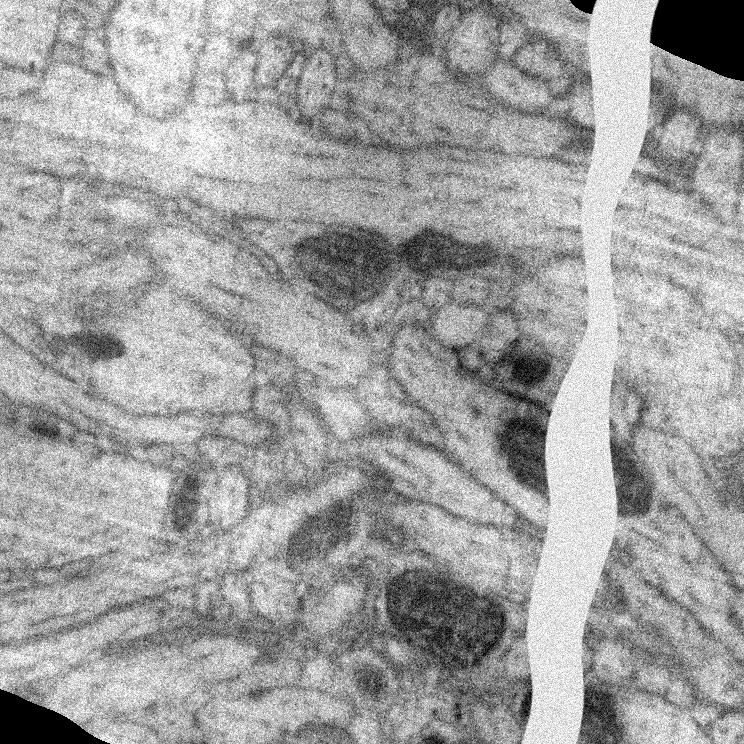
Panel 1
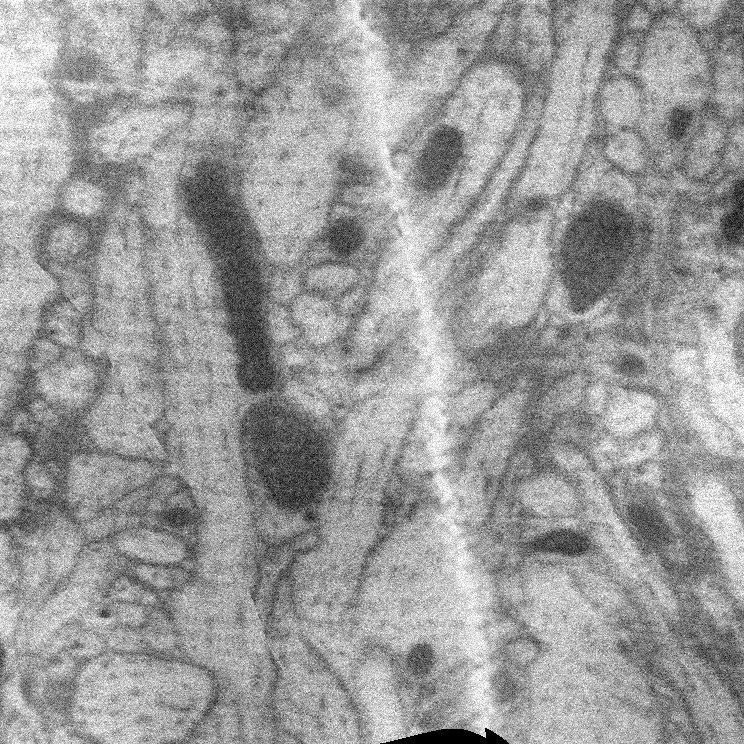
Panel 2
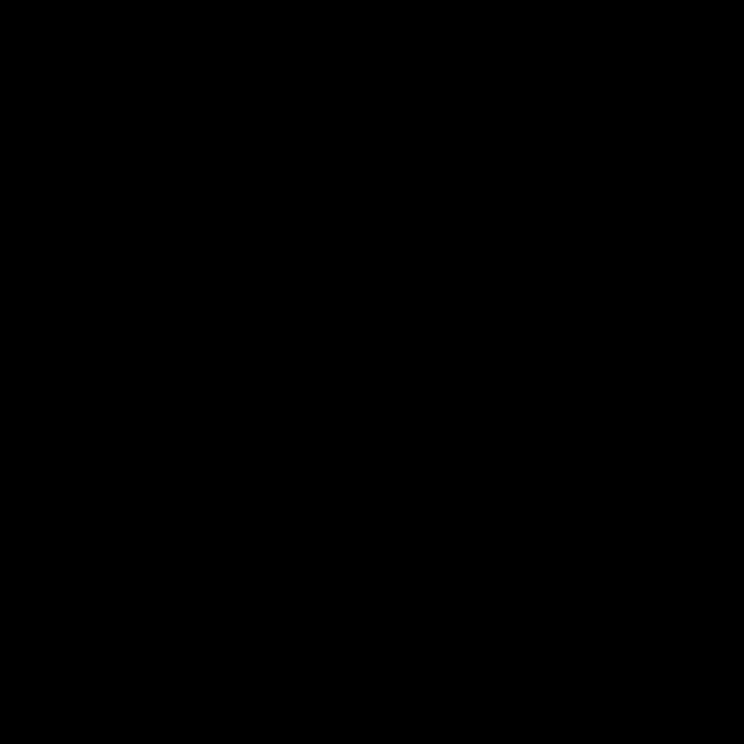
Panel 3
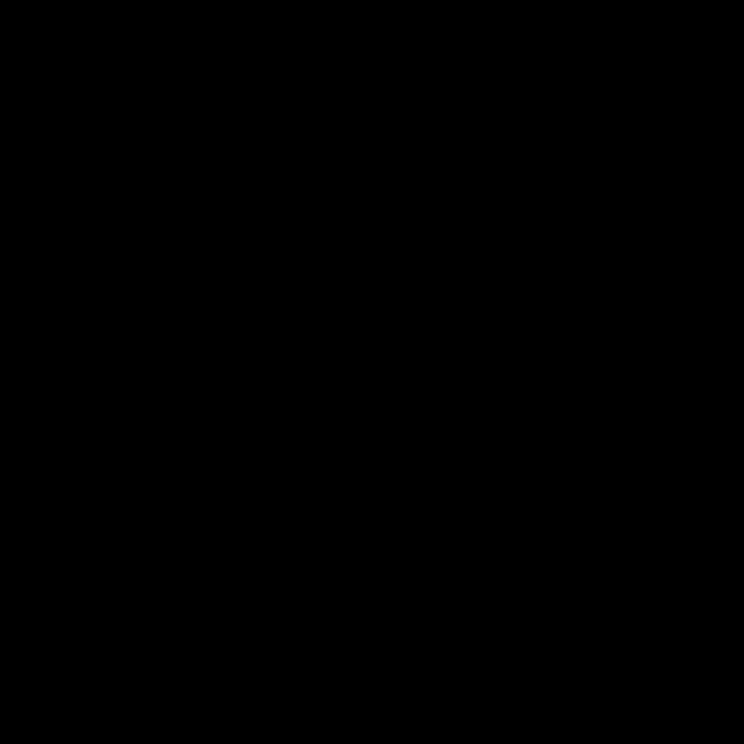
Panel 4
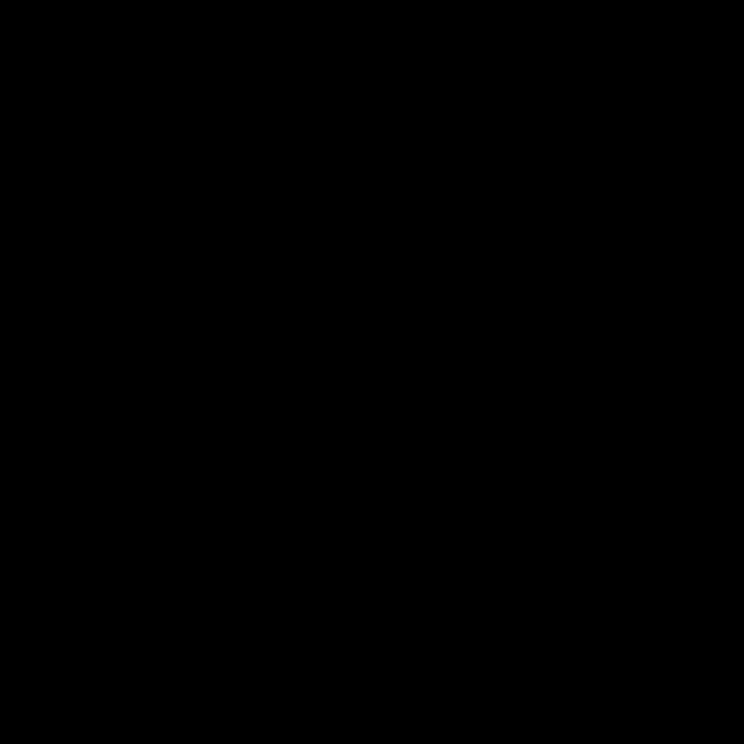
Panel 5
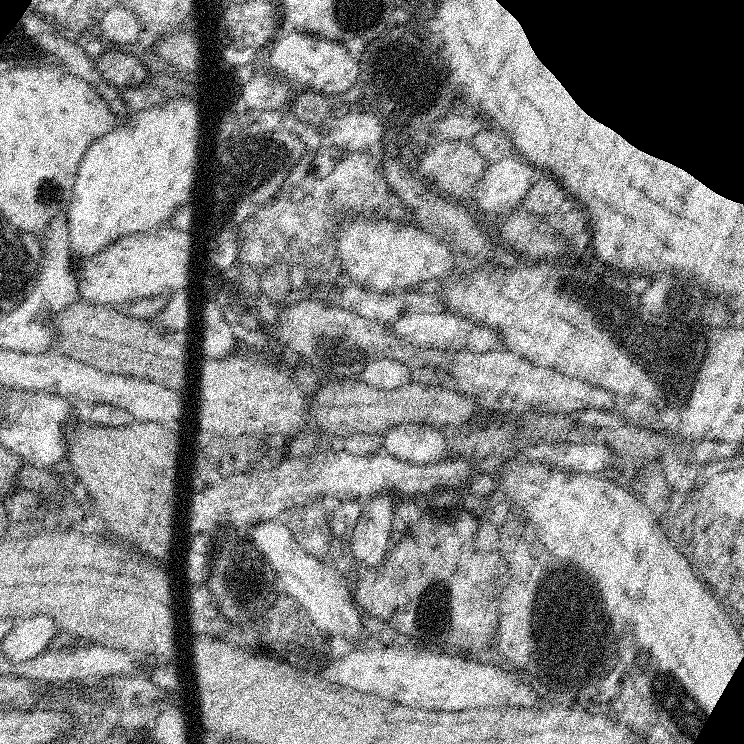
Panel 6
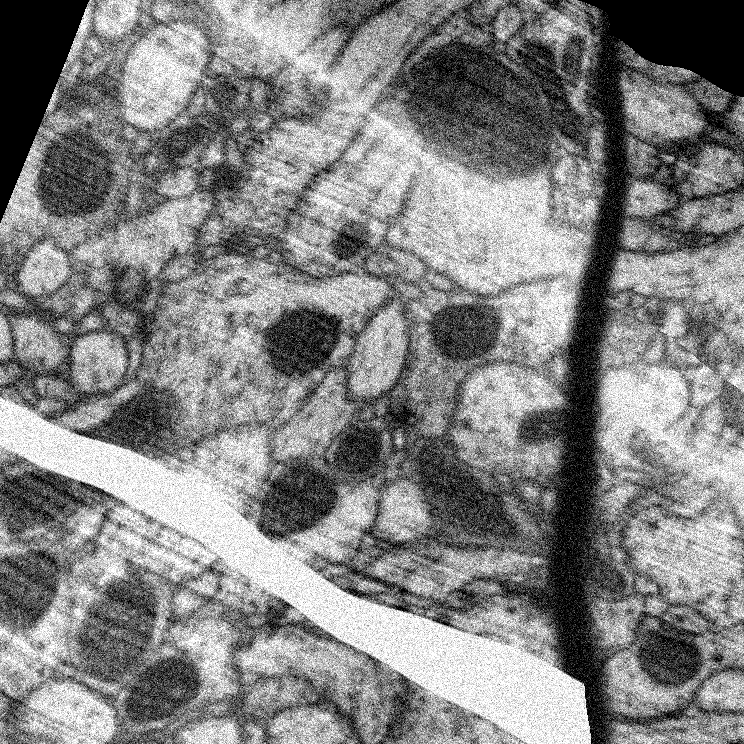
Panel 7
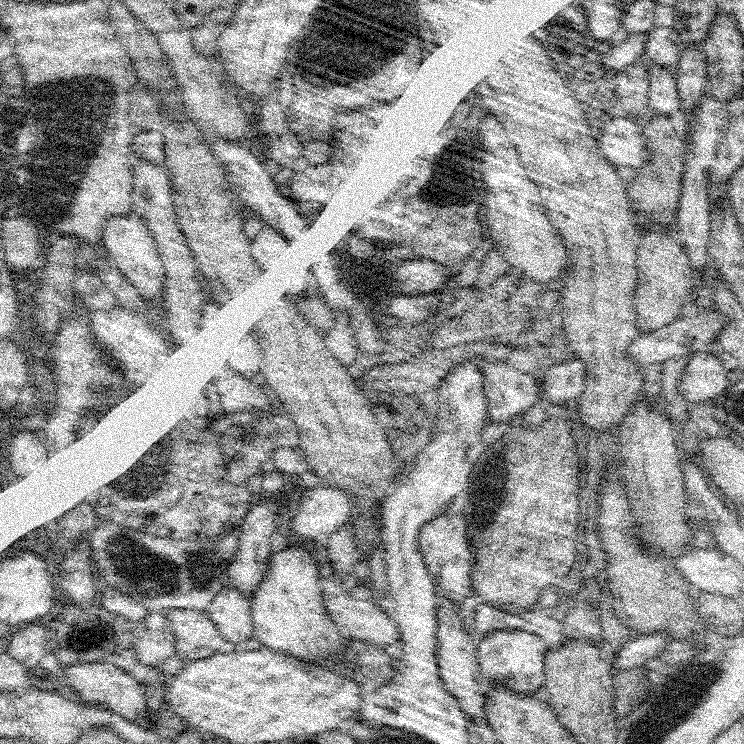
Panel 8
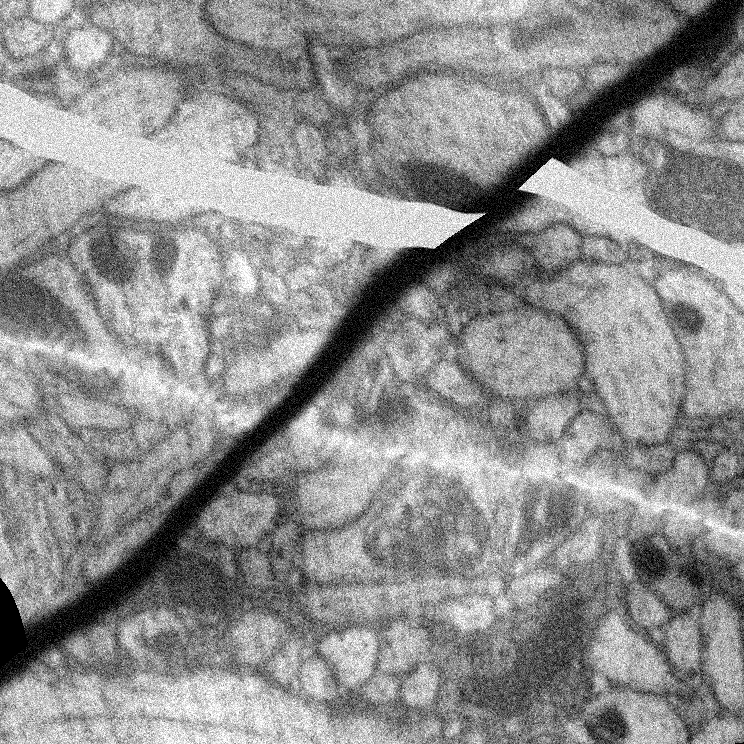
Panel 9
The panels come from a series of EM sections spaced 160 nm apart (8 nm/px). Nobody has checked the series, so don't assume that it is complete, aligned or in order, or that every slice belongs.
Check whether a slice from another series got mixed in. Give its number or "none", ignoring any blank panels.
7

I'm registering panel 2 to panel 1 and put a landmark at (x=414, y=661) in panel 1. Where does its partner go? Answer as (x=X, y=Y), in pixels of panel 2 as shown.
(x=651, y=264)

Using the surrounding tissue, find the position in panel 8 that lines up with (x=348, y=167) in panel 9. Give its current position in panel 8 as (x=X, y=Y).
(x=510, y=374)

